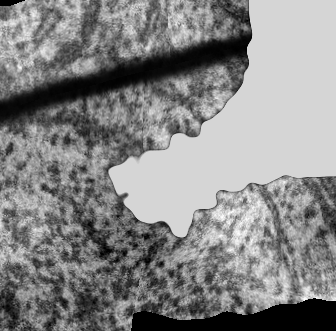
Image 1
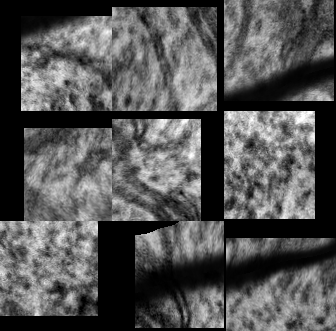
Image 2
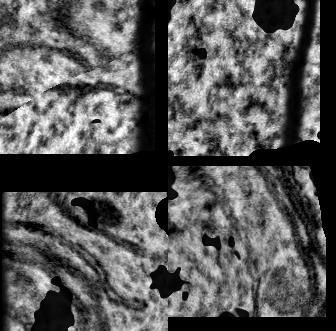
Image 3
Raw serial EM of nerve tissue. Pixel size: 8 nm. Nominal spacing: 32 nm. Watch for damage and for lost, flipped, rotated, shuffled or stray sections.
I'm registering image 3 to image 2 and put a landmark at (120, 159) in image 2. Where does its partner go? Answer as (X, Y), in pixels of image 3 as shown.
(90, 306)

